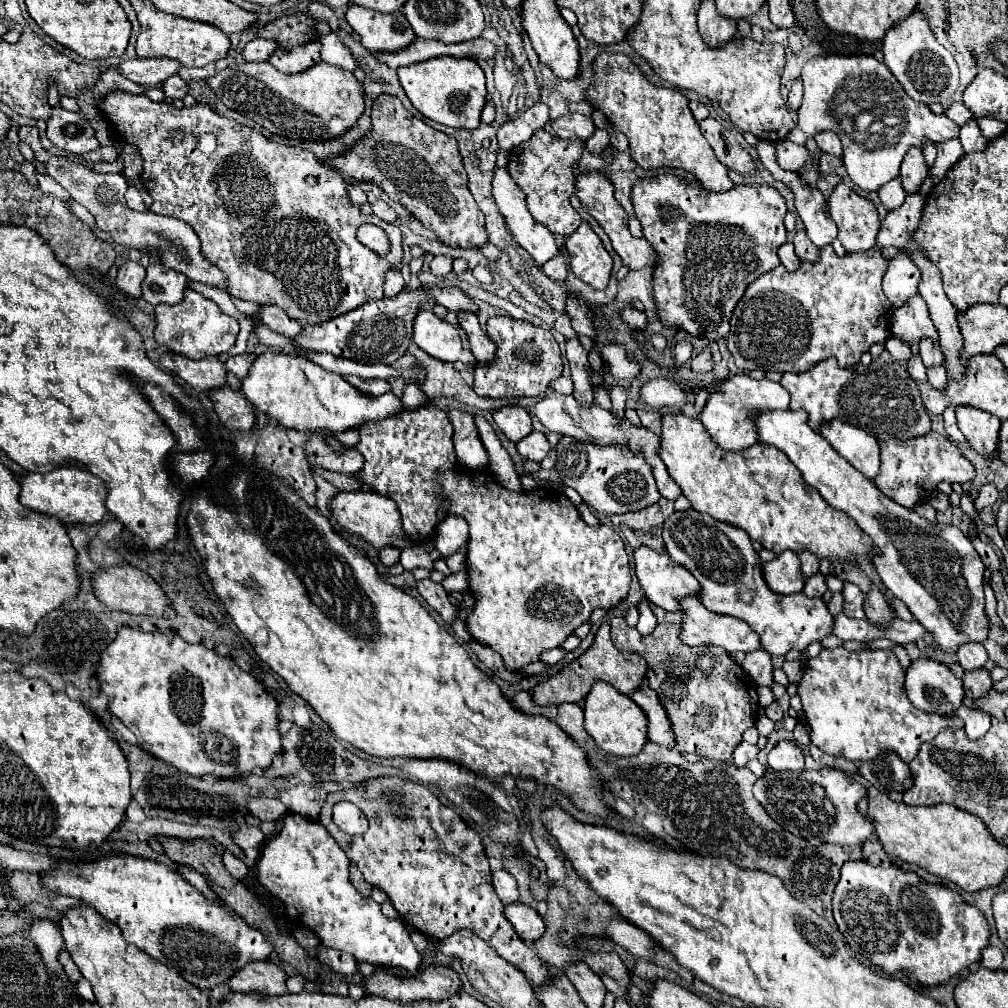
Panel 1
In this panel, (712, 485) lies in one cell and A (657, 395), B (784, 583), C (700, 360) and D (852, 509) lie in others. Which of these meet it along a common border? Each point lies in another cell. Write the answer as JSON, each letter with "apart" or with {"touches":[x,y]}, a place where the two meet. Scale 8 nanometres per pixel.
{"A":{"touches":[671,410]},"B":{"touches":[786,550]},"C":"apart","D":{"touches":[820,493]}}

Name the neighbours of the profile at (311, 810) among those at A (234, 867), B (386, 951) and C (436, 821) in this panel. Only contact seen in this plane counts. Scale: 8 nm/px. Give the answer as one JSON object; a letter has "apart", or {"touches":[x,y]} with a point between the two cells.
{"A":"apart","B":{"touches":[302,816]},"C":{"touches":[323,806]}}

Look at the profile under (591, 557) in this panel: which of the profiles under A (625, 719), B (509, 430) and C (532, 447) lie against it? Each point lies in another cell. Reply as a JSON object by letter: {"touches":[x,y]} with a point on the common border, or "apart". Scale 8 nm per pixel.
{"A":"apart","B":"apart","C":"apart"}

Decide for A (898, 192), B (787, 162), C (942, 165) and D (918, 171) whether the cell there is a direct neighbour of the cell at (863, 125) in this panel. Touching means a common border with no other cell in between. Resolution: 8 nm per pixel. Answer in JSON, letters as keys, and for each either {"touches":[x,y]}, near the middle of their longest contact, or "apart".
{"A":{"touches":[888,181]},"B":{"touches":[794,143]},"C":{"touches":[946,140]},"D":{"touches":[905,155]}}

